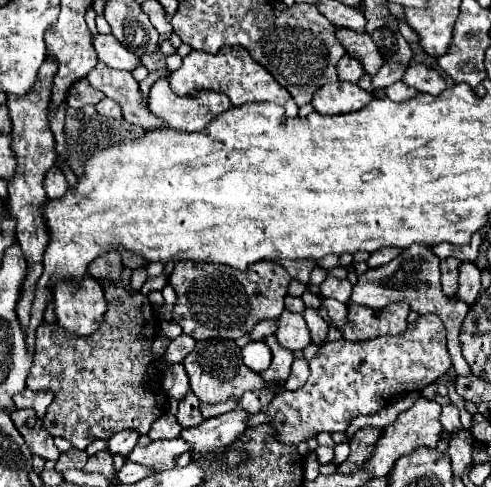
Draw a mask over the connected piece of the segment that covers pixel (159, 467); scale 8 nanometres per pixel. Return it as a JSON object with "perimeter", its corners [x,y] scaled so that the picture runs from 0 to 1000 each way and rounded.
{"perimeter":[[[346,901],[346,906],[310,906],[301,918],[277,914],[273,926],[261,934],[261,947],[314,959],[314,967],[338,967],[358,959],[358,938],[387,926],[387,910],[375,901]]]}

